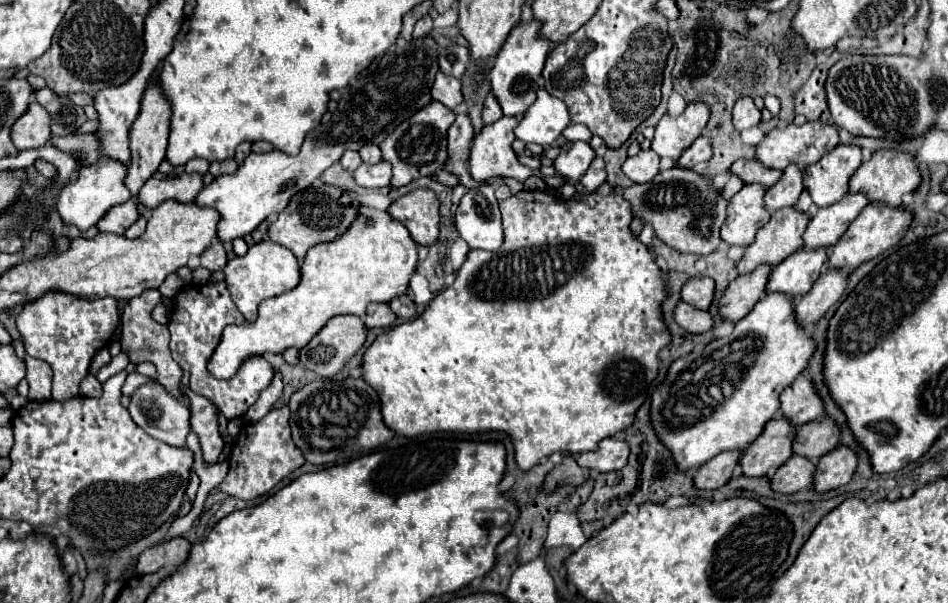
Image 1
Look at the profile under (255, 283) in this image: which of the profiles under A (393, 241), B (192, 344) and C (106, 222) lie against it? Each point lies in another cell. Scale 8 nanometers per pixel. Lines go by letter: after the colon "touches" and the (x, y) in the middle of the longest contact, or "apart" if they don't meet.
A: touches (279, 295)
B: touches (234, 302)
C: apart

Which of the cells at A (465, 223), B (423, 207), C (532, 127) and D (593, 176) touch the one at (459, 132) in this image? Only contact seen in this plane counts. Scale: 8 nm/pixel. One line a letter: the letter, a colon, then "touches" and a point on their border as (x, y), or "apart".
A: touches (477, 188)
B: apart
C: apart
D: apart

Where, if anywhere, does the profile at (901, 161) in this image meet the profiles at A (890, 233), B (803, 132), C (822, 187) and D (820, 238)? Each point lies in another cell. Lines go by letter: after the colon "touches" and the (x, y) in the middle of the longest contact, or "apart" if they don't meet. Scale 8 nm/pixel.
A: touches (885, 204)
B: apart
C: touches (853, 175)
D: touches (862, 193)

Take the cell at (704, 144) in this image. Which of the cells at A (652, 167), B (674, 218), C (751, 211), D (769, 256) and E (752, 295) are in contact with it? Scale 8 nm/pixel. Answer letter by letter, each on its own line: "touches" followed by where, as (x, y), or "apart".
A: apart
B: touches (685, 167)
C: apart
D: apart
E: apart

